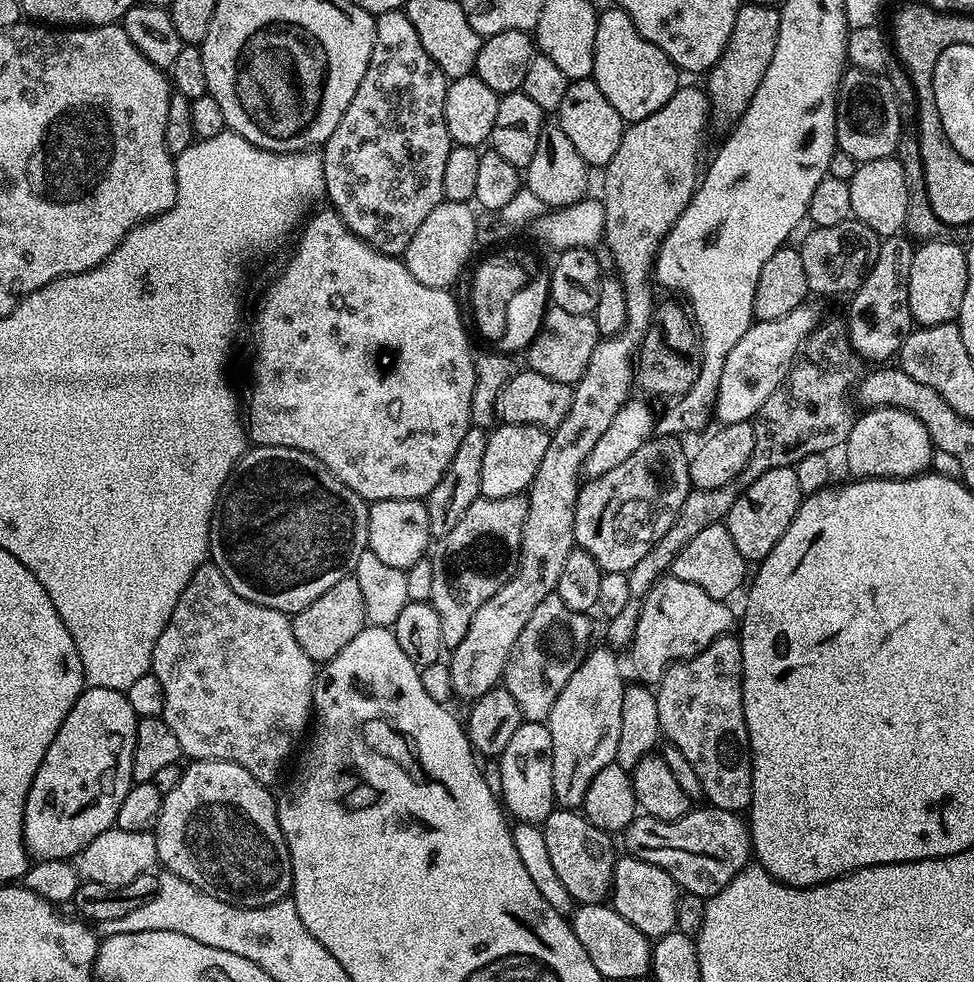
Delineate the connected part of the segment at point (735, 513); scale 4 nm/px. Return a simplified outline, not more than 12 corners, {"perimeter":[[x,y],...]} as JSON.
{"perimeter":[[795,467],[766,470],[730,506],[745,561],[778,546],[805,497]]}

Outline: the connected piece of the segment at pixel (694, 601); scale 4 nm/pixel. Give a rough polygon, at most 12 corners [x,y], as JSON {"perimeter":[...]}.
{"perimeter":[[671,574],[644,600],[630,645],[635,679],[734,628],[723,600]]}

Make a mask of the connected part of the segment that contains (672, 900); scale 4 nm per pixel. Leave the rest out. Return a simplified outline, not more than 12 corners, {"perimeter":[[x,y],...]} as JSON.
{"perimeter":[[636,856],[617,859],[610,906],[642,935],[674,931],[680,885]]}

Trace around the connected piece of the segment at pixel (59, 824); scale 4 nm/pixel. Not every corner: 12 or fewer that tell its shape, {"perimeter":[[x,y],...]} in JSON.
{"perimeter":[[85,687],[26,798],[24,847],[71,861],[133,786],[136,712]]}

